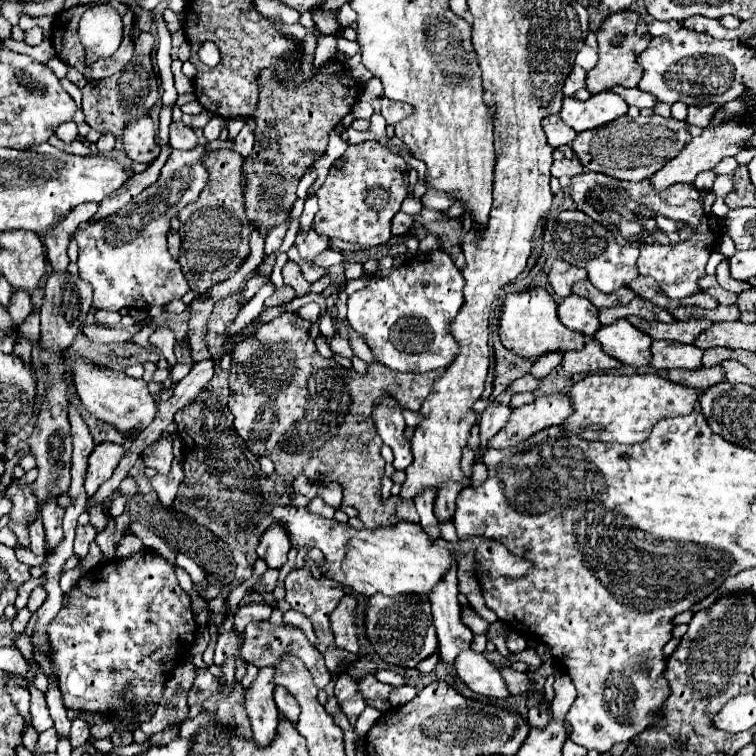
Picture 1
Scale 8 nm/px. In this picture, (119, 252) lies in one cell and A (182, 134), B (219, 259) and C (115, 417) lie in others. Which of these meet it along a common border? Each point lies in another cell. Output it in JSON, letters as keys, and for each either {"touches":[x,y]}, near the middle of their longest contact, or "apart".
{"A":{"touches":[185,148]},"B":{"touches":[208,176]},"C":"apart"}

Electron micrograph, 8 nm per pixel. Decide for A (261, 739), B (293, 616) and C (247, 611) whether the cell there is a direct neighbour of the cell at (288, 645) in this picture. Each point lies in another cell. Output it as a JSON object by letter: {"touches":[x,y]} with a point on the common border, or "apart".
{"A":{"touches":[267,665]},"B":{"touches":[302,631]},"C":{"touches":[255,620]}}

